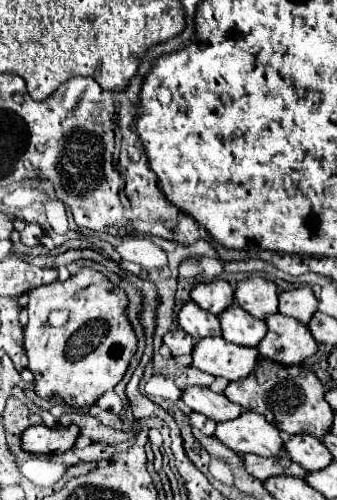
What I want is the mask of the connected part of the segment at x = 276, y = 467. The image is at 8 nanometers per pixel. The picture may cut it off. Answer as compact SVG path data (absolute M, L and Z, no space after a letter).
M242 454L240 456L244 462L244 468L258 480L268 480L274 474L286 474L286 476L298 476L304 478L306 470L302 466L298 466L296 462L292 462L286 456L280 458L260 458L256 454Z

